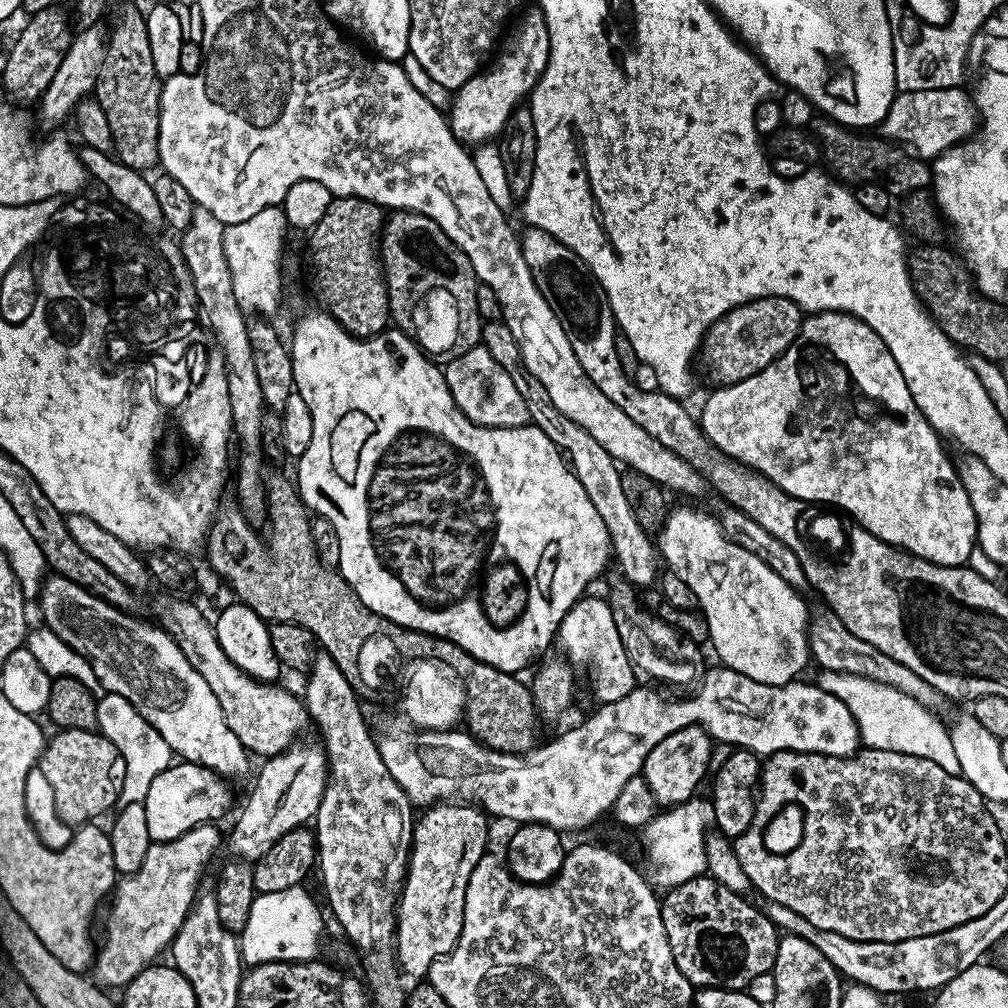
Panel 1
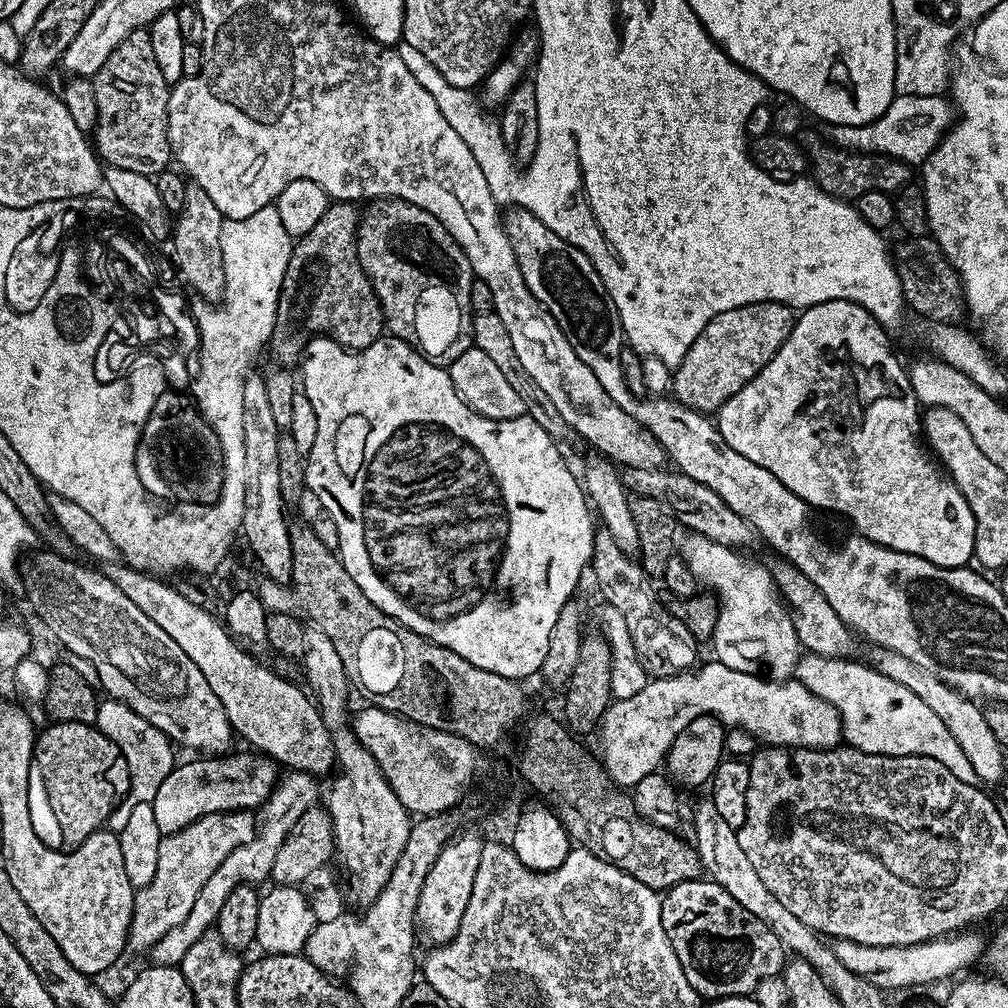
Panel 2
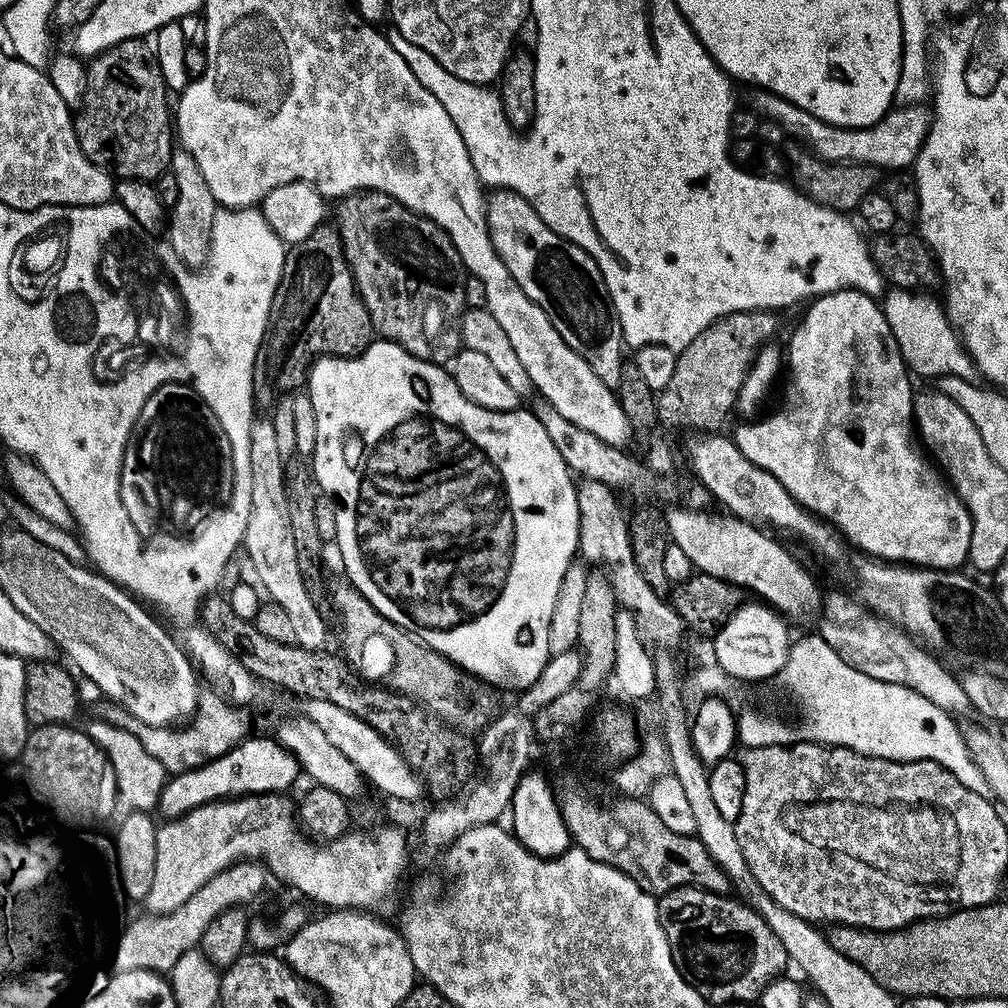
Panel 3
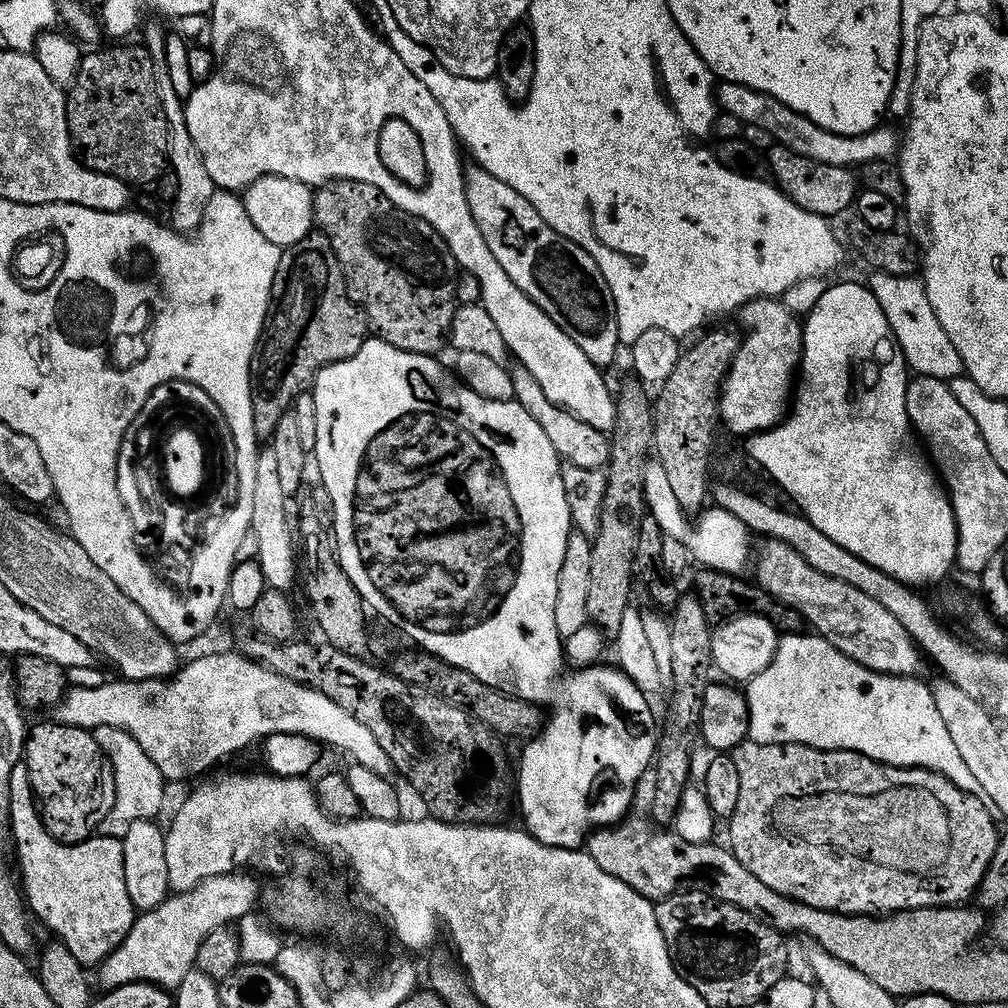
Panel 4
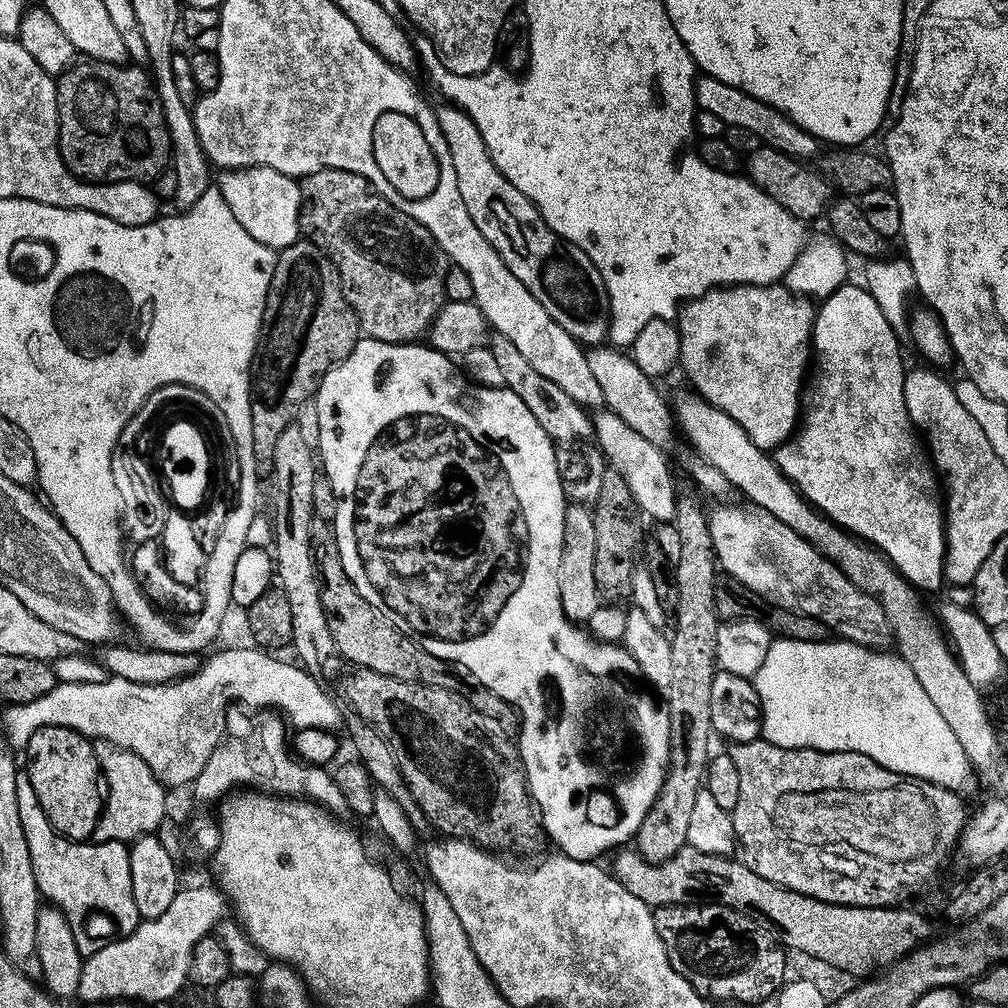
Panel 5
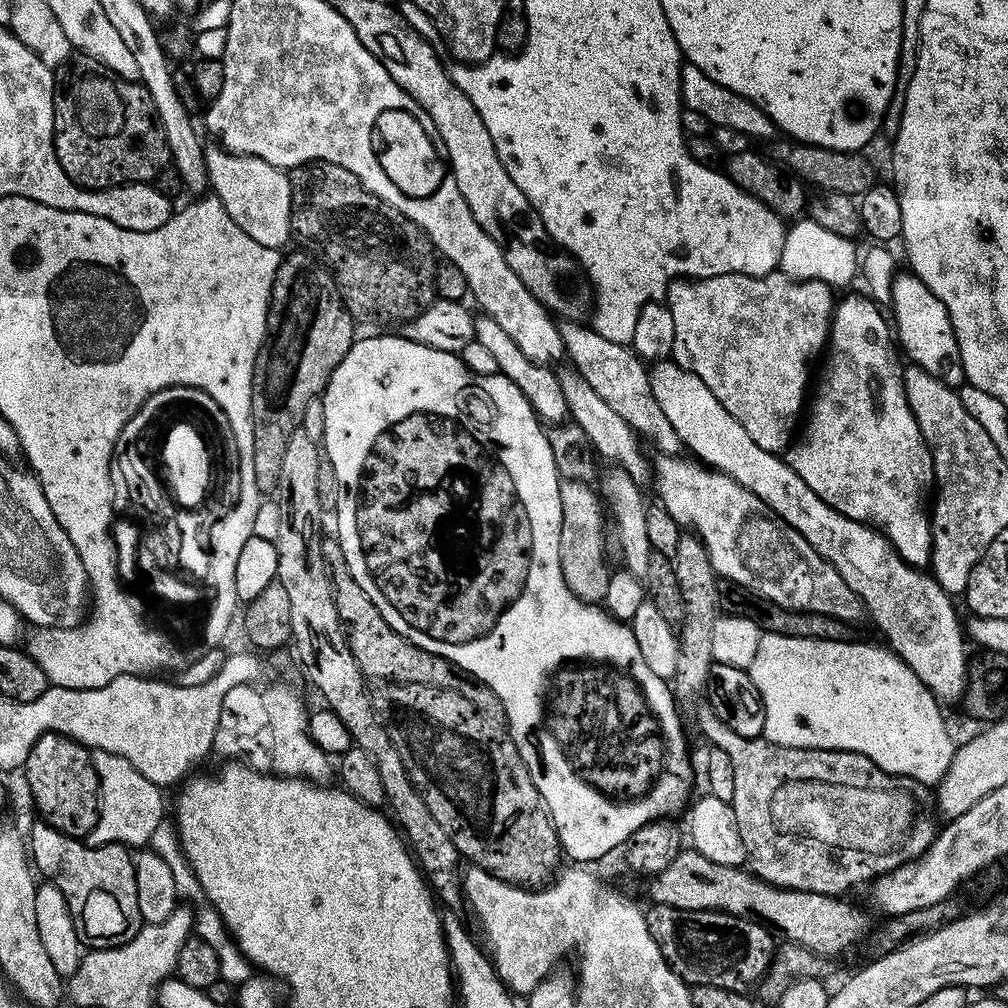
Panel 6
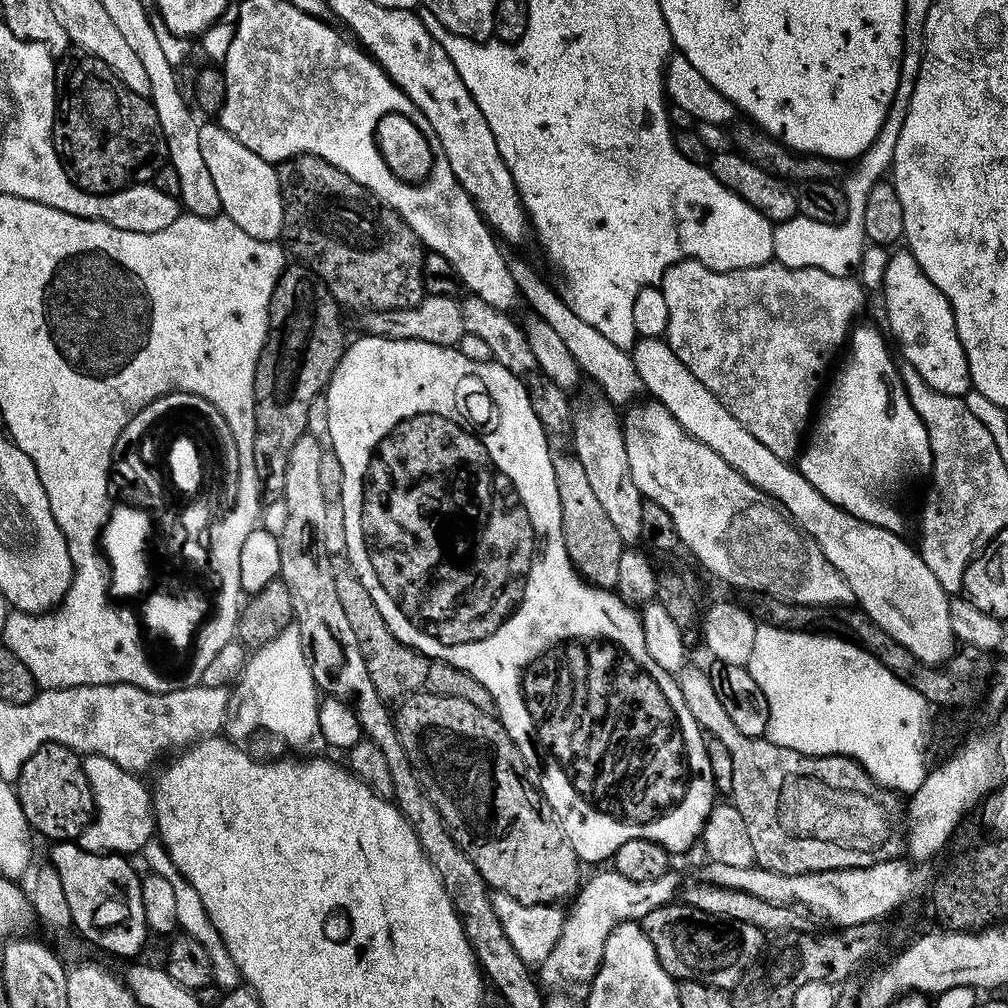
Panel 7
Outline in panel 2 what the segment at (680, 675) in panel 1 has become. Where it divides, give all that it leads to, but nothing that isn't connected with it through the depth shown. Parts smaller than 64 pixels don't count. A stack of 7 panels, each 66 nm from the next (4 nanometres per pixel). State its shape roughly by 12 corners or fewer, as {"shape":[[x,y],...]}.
{"shape":[[606,530],[590,572],[645,665],[675,674],[698,641]]}

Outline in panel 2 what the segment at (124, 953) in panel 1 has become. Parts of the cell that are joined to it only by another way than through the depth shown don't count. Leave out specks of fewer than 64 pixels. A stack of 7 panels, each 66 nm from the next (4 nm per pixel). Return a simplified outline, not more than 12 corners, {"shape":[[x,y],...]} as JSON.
{"shape":[[251,811],[161,835],[154,882],[135,893],[127,947],[147,953],[190,914]]}

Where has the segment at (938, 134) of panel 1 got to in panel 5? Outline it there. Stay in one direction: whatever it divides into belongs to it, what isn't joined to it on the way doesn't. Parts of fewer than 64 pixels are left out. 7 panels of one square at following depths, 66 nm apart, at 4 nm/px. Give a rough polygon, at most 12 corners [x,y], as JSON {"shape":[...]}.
{"shape":[[718,78],[697,79],[696,107],[801,162],[821,141]]}

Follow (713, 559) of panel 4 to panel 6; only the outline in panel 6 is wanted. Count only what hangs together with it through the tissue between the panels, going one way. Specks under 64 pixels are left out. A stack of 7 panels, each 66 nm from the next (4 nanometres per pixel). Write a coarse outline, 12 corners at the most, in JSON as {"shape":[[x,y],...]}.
{"shape":[[561,371],[571,419],[630,478],[649,479],[635,429],[577,371]]}

